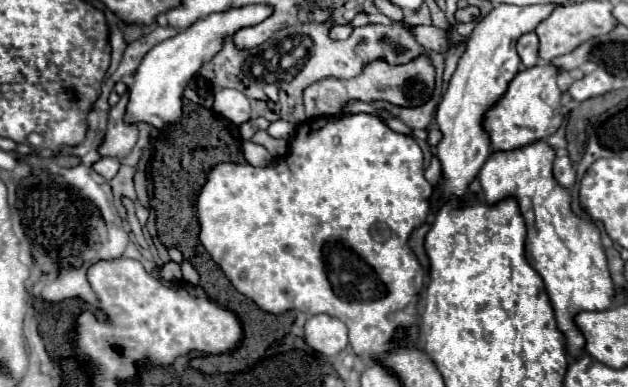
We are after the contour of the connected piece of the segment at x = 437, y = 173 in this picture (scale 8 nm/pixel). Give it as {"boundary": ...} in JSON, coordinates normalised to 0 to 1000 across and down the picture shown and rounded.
{"boundary":[[[689,406],[686,426],[677,437],[675,455],[686,478],[696,478],[699,473],[699,463],[702,463],[702,432],[696,426],[696,406]]]}

